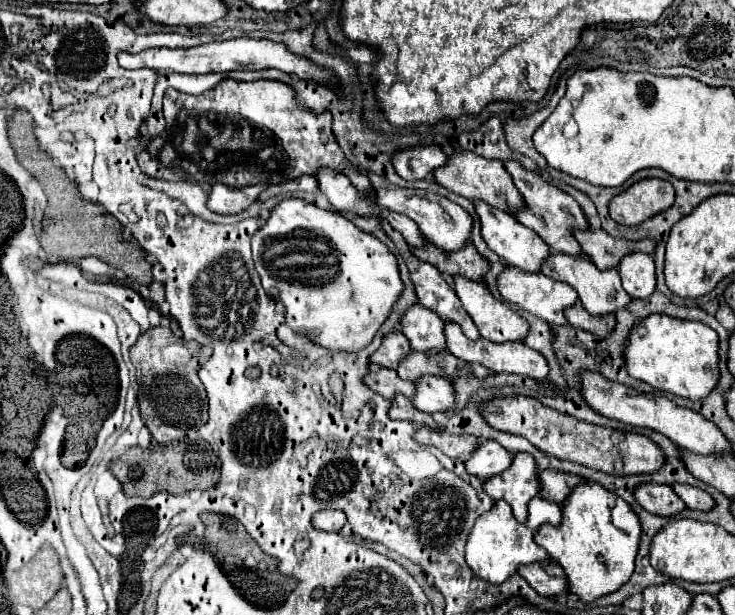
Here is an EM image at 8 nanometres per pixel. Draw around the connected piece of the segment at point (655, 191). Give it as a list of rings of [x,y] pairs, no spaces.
[[[649,177],[633,183],[609,203],[609,215],[621,225],[639,225],[645,219],[669,209],[675,201],[675,191],[669,181]]]

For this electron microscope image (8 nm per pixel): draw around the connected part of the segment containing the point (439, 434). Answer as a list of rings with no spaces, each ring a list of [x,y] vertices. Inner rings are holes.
[[[421,427],[413,433],[415,441],[419,441],[421,445],[433,445],[437,449],[441,449],[445,455],[467,461],[471,457],[471,451],[475,447],[479,447],[479,439],[471,437],[471,435],[455,435],[455,433],[447,433],[447,431],[437,431],[437,429],[427,429]]]

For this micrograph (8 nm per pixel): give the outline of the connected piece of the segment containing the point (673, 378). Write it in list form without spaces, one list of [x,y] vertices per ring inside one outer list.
[[[647,315],[633,325],[623,359],[631,377],[645,381],[665,393],[675,393],[679,397],[699,401],[707,397],[719,381],[717,349],[717,333],[703,323],[675,319],[669,315]]]

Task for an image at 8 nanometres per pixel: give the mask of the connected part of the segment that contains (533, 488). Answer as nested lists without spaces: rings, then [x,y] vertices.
[[[515,453],[513,463],[495,477],[489,477],[483,483],[483,491],[493,499],[505,499],[513,507],[517,521],[527,519],[527,503],[539,495],[537,465],[529,453]]]

